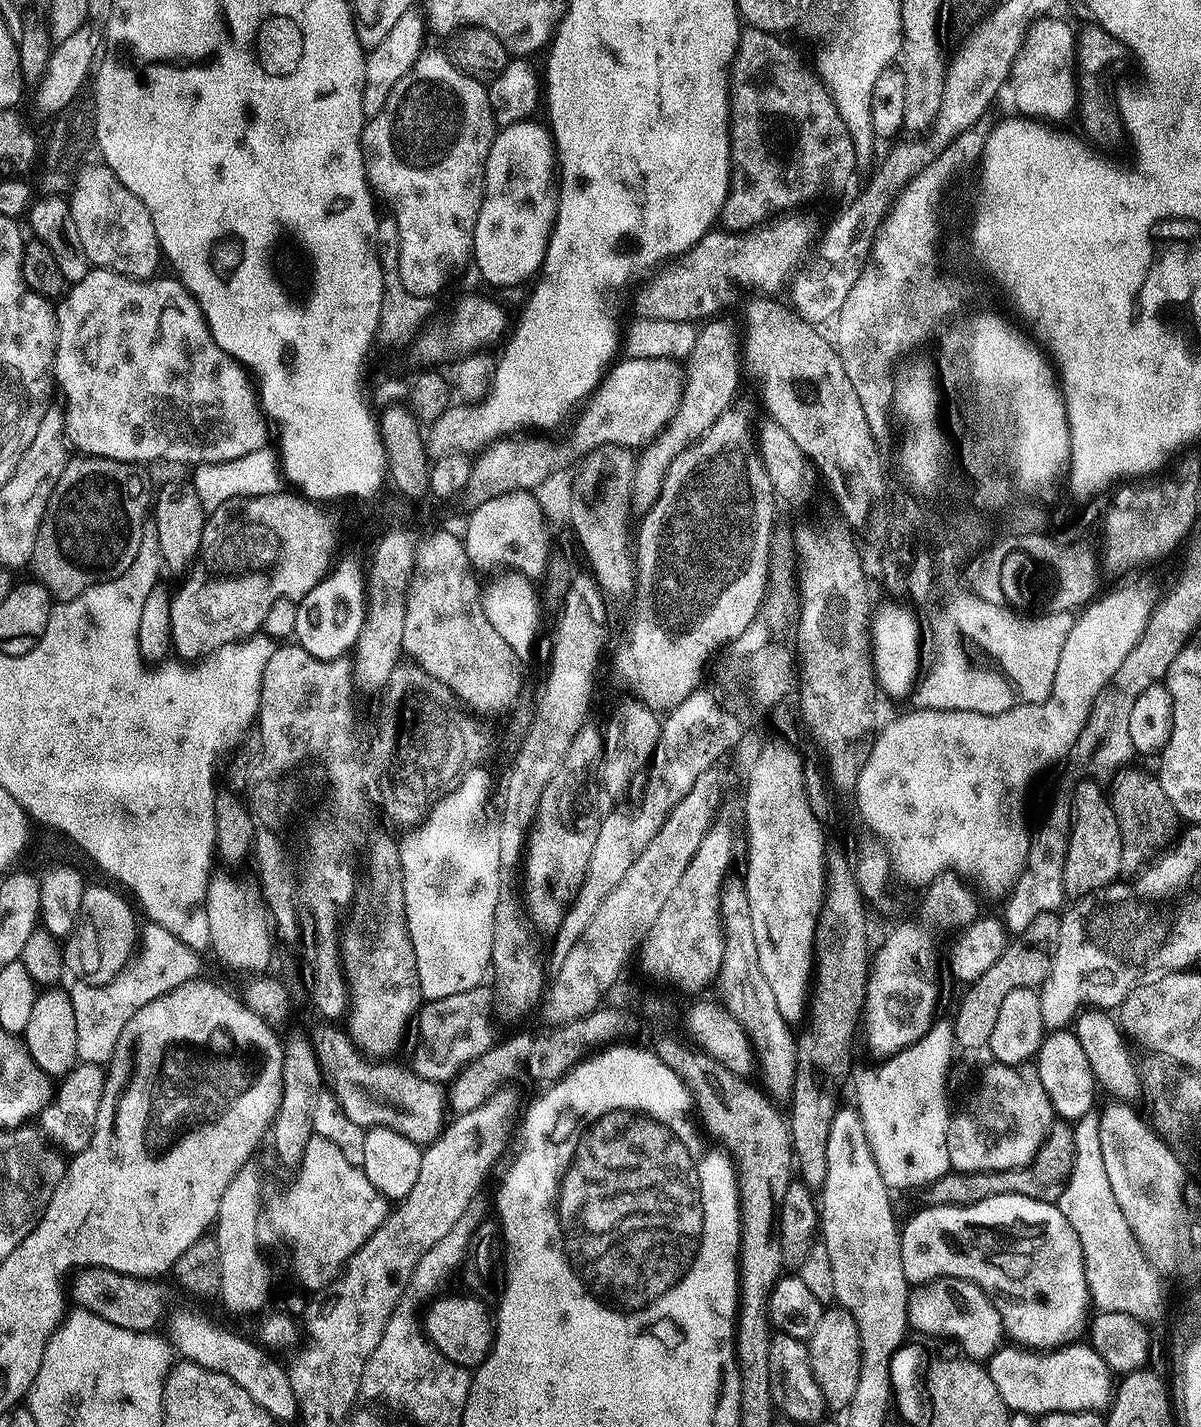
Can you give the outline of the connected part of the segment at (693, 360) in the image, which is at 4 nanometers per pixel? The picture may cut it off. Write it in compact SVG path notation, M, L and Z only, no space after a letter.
M712 320L705 323L697 333L695 345L686 364L686 379L680 401L684 412L677 408L673 415L678 424L676 424L676 428L672 428L672 432L680 432L680 436L684 436L684 440L689 440L691 444L696 443L692 436L695 436L697 440L700 439L696 432L701 436L704 435L700 428L708 432L710 426L717 421L721 414L729 411L738 388L738 380L740 376L742 377L737 335L735 338L733 330L718 321Z

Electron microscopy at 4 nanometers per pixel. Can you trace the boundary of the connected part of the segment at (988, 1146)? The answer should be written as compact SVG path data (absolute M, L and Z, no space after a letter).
M988 1062L980 1072L980 1081L972 1097L953 1111L946 1126L946 1154L950 1158L950 1169L954 1172L1009 1172L1015 1168L1027 1168L1038 1154L1054 1123L1052 1103L1038 1078L1035 1063L998 1064Z

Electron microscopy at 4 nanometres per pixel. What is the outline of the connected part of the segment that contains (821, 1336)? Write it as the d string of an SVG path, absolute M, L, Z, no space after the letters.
M829 1307L820 1317L812 1335L807 1337L806 1343L812 1373L816 1376L825 1405L829 1409L847 1409L848 1403L854 1398L854 1389L858 1386L860 1373L860 1339L854 1318L845 1308Z

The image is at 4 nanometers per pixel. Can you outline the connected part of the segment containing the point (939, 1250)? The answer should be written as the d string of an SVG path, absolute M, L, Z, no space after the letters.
M998 1194L994 1198L982 1198L982 1202L974 1202L970 1206L946 1206L945 1204L932 1204L921 1212L916 1212L908 1221L903 1221L900 1228L900 1253L902 1254L902 1270L906 1274L909 1285L923 1284L926 1278L938 1276L953 1276L970 1280L977 1284L986 1293L994 1310L998 1312L1000 1327L1003 1335L1008 1336L1013 1345L1029 1350L1055 1350L1063 1348L1081 1339L1085 1335L1086 1325L1090 1320L1090 1295L1088 1293L1087 1278L1084 1273L1084 1260L1082 1246L1079 1244L1078 1234L1074 1234L1074 1226L1062 1214L1059 1203L1042 1202L1038 1198L1026 1198L1022 1194Z

